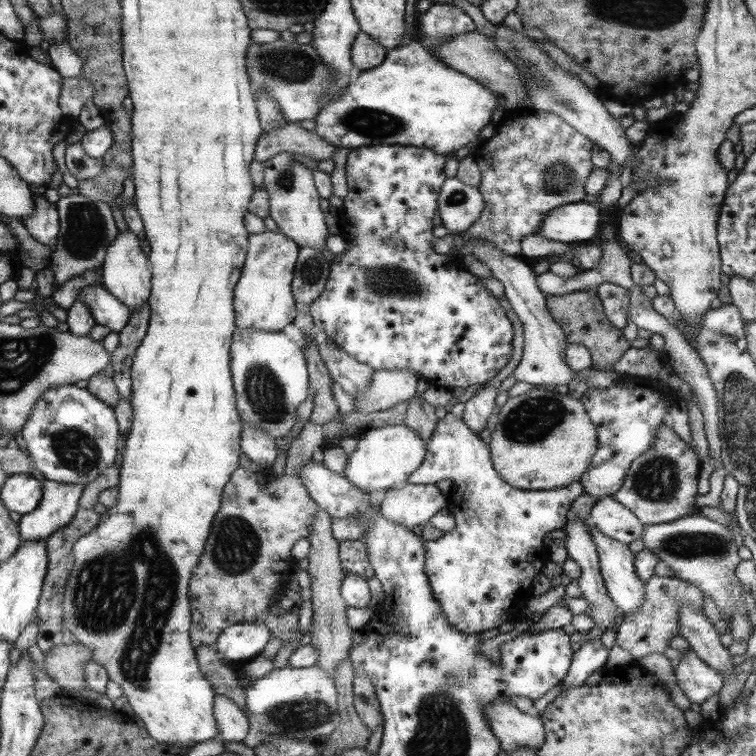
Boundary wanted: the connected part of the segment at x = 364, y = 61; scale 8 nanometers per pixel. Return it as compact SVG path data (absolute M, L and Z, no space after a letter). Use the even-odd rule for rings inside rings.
M357 32L351 44L352 66L356 73L376 68L387 57L387 50L365 32Z

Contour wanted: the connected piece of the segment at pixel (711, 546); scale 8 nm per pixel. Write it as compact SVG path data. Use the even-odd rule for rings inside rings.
M689 515L678 521L643 525L643 550L649 550L658 560L666 562L676 577L699 587L716 603L719 612L730 618L733 612L746 613L742 587L736 577L736 566L740 564L739 546L732 542L730 529L702 515Z

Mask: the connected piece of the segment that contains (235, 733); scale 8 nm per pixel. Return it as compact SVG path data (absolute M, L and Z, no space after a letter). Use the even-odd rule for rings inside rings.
M216 695L215 717L219 726L218 738L225 742L243 743L249 734L249 720L245 712L224 695Z

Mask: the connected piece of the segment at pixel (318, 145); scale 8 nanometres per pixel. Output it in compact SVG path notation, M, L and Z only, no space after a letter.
M283 124L264 132L260 137L260 150L256 150L256 162L264 162L275 154L290 151L302 156L320 161L333 158L337 146L333 146L323 136L318 136L314 130L309 131L299 124Z

